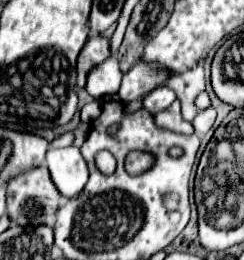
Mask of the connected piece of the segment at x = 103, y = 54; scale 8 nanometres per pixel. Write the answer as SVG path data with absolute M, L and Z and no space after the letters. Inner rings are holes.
M102 35L90 37L78 55L78 87L84 87L88 71L108 57L110 57L110 41Z

